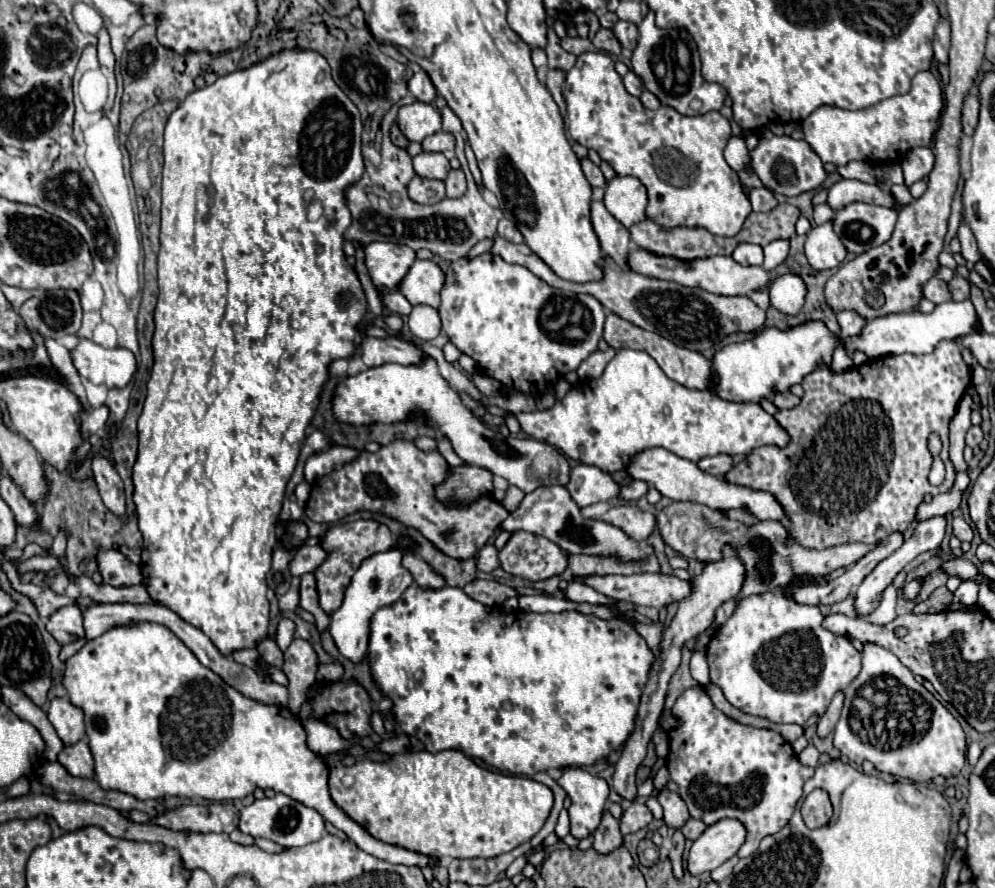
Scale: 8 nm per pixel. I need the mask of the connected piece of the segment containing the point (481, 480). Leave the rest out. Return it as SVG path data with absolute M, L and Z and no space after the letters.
M460 466L450 468L448 482L436 488L436 498L440 498L442 502L454 502L462 506L464 502L472 502L472 498L490 492L492 492L492 474L488 474L488 470L476 466Z

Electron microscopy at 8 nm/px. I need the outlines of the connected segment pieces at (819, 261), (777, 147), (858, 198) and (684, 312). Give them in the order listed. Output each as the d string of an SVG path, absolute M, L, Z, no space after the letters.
M832 220L820 226L814 226L808 232L806 240L806 258L812 268L816 270L826 270L826 268L836 268L842 264L846 258L848 250L842 244L842 240L834 232Z
M762 136L758 146L750 150L750 162L764 188L782 196L798 196L806 190L818 188L826 180L820 158L810 152L810 146L804 140L794 140L790 136Z
M840 180L828 190L826 204L838 212L852 202L868 202L868 204L880 204L880 206L892 206L898 208L892 194L878 188L876 184L864 184L860 180Z
M494 236L494 244L490 248L490 254L500 256L508 264L526 266L534 276L542 278L552 288L570 290L576 294L580 294L580 292L592 294L596 300L602 302L602 306L606 310L618 314L620 318L624 318L648 332L654 332L654 334L674 342L676 346L696 350L696 352L708 350L710 342L714 346L718 346L726 336L736 334L736 332L758 332L766 320L764 310L760 310L748 296L726 298L726 296L710 294L702 288L686 288L676 282L658 280L658 278L650 278L644 274L636 274L636 272L620 274L620 270L616 270L616 266L612 266L612 262L608 262L608 260L604 262L604 278L602 280L576 284L576 282L568 282L568 280L558 278L526 244L514 244L514 242L508 242L500 236Z

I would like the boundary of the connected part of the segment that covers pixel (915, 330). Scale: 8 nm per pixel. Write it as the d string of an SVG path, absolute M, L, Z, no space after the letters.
M970 300L964 302L944 302L938 304L930 314L924 312L904 312L904 314L888 314L882 318L874 318L872 322L866 322L862 328L862 334L858 338L850 338L846 342L846 348L850 352L862 350L868 358L878 356L890 356L890 354L930 354L938 342L942 340L960 340L966 334L976 330L978 314Z

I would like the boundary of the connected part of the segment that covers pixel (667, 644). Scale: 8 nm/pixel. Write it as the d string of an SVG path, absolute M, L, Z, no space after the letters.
M728 554L728 558L724 558L724 562L712 562L704 566L704 572L696 578L692 578L692 598L686 598L684 602L678 604L678 612L670 622L670 628L664 632L664 638L660 642L660 654L656 654L656 660L652 664L652 672L650 678L642 690L642 698L640 698L640 708L638 708L638 716L636 716L636 724L634 730L628 738L628 742L622 748L622 756L616 762L616 772L614 772L614 790L626 798L626 800L634 800L636 798L636 770L642 764L642 760L646 758L646 750L648 750L648 742L658 726L662 708L664 708L664 696L666 696L666 688L668 682L672 678L672 674L676 672L678 664L680 664L680 650L684 646L684 642L688 638L696 638L700 636L706 628L710 628L710 624L714 622L714 612L716 608L730 600L732 596L736 596L736 590L740 590L740 582L744 580L744 566L740 566L740 562L736 562L736 558L732 558L732 554Z

